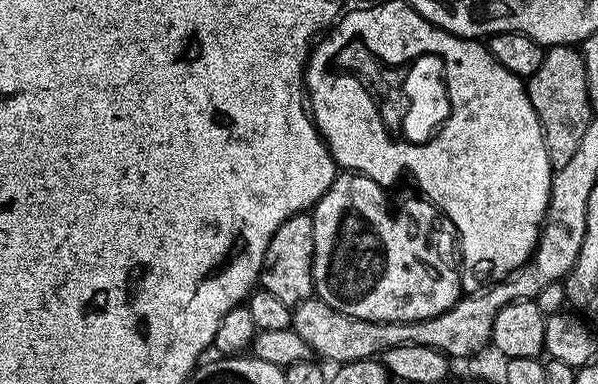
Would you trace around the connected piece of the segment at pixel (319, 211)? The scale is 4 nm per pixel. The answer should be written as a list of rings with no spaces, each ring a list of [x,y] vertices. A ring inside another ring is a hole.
[[[344,171],[314,206],[314,292],[328,307],[356,319],[432,319],[451,309],[464,293],[458,235],[446,214],[418,195],[409,198],[408,213],[414,215],[402,221],[404,225],[392,223],[382,213],[382,205],[366,205],[388,200],[378,197],[381,189],[362,174]],[[406,223],[412,223],[412,229]]]

